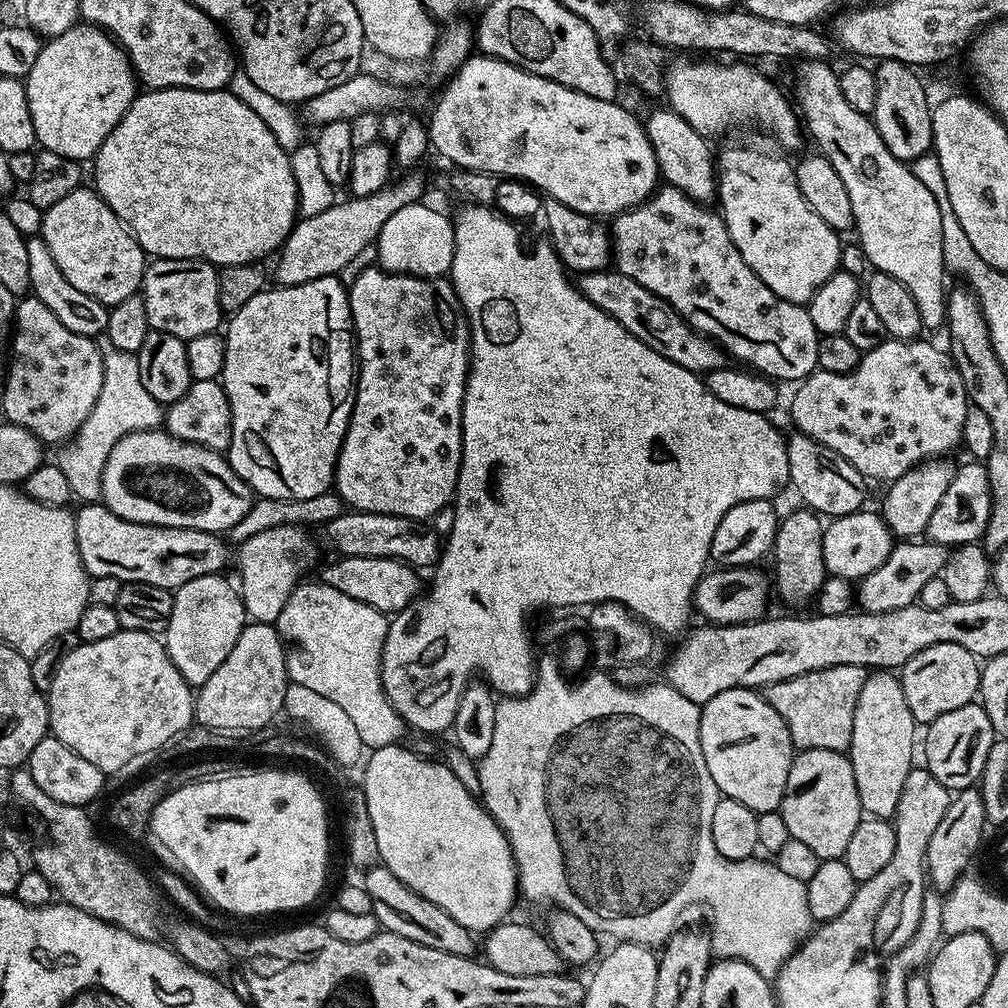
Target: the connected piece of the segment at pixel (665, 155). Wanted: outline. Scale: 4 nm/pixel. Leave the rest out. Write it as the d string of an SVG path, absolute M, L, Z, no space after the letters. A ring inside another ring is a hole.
M661 106L657 112L646 116L646 131L650 140L650 146L654 150L656 165L660 168L660 175L665 185L682 190L690 199L707 205L715 201L718 196L718 177L714 163L714 148L686 118L682 118L671 108ZM712 200L712 201L708 201Z

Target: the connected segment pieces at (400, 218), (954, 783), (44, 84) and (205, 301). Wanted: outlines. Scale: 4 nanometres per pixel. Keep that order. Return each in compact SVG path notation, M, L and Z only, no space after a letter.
M428 202L402 206L382 226L382 234L376 239L374 253L379 267L385 272L397 272L403 276L444 278L451 273L454 262L454 226L449 217L444 217Z
M979 702L958 706L958 710L942 714L942 718L934 718L925 732L928 733L924 736L923 763L930 774L953 793L973 787L979 781L986 758L998 739L983 704Z
M77 22L70 30L66 30L66 34L51 37L41 47L34 70L30 70L26 77L26 87L37 145L43 151L62 154L62 158L81 162L91 161L95 157L110 130L118 126L138 95L136 73L132 71L132 63L123 48L103 28L87 22Z
M153 259L144 269L142 295L146 302L146 318L157 332L169 332L185 342L198 338L198 334L210 334L219 329L222 313L218 302L218 268L204 260Z

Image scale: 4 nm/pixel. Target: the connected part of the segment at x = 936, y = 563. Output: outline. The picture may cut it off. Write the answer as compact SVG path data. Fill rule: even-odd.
M927 538L917 539L915 542L896 542L890 550L890 558L866 574L855 585L854 600L859 611L882 614L886 610L902 610L902 606L917 603L922 586L930 582L930 578L939 576L942 566L946 566L949 549L942 544L935 544Z

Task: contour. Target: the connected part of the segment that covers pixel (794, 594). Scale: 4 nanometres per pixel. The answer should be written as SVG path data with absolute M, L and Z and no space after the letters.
M799 506L776 526L776 540L772 544L770 560L776 563L774 590L788 604L804 604L815 598L828 579L826 562L822 558L822 538L825 521L807 506Z

